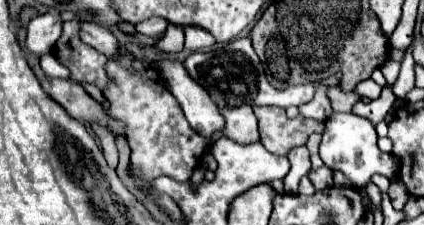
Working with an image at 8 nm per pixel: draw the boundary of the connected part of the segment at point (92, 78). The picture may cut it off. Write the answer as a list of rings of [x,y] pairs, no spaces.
[[[70,20],[62,24],[62,36],[54,46],[56,60],[70,70],[70,80],[76,84],[94,84],[100,90],[110,82],[106,74],[106,56],[80,40],[80,22]]]

